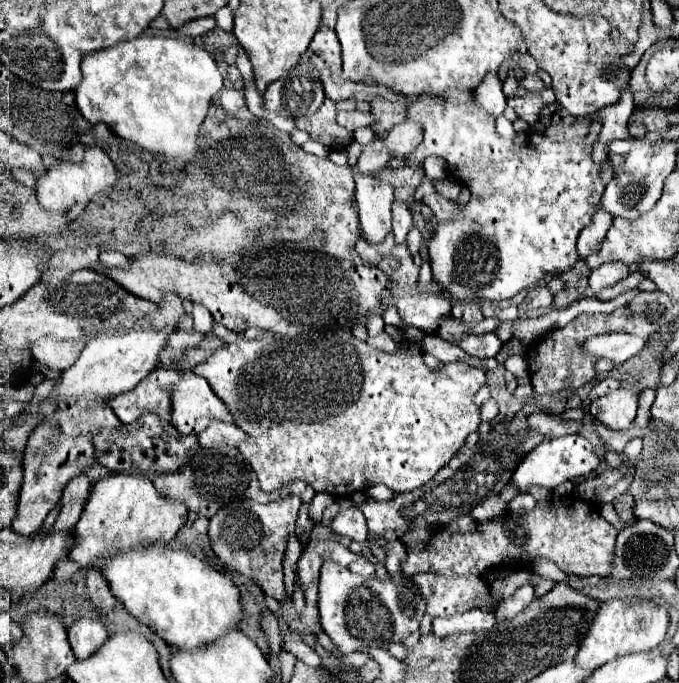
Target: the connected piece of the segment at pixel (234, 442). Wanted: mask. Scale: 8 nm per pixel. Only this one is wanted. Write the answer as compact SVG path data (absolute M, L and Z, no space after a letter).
M220 420L210 422L208 428L198 434L200 444L208 446L208 448L218 448L218 446L238 448L240 442L244 442L246 438L248 438L248 434L244 434L244 430L240 430L236 424L220 422Z

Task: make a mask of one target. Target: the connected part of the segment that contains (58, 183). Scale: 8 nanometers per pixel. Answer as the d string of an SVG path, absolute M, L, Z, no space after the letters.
M88 148L82 162L62 160L56 166L52 166L50 170L46 170L44 176L38 176L36 194L38 194L38 202L46 210L66 212L78 202L90 204L96 198L100 198L102 194L110 194L114 190L114 186L116 186L116 180L118 180L116 168L114 168L112 160L108 158L108 154L102 148Z

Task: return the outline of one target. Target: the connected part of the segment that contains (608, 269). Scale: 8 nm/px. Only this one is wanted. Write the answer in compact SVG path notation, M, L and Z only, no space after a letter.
M606 262L600 268L596 268L596 270L590 272L588 284L598 294L602 288L614 286L616 282L624 280L628 274L630 274L630 270L628 270L626 264L622 264L622 262Z

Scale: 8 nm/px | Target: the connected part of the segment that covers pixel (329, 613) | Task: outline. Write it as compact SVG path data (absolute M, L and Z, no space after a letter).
M324 562L318 584L318 612L320 624L336 650L350 654L360 648L388 648L392 642L402 642L418 630L426 608L408 576L386 580L376 576L364 578L344 566Z

